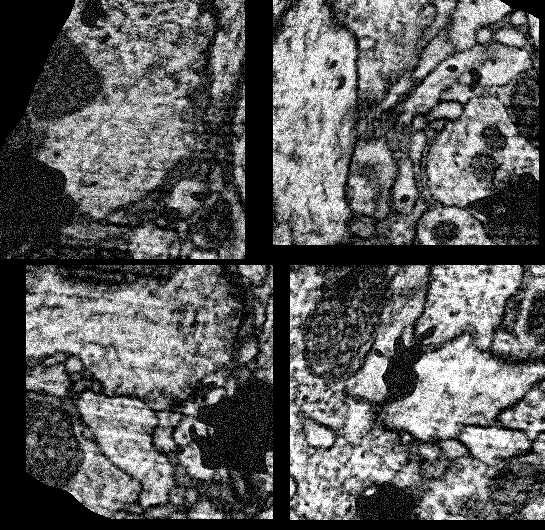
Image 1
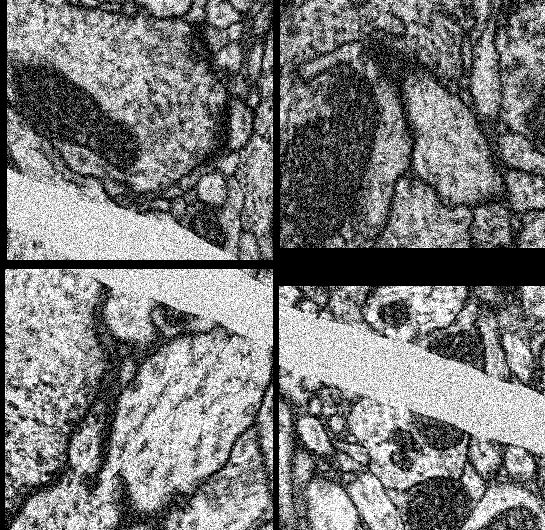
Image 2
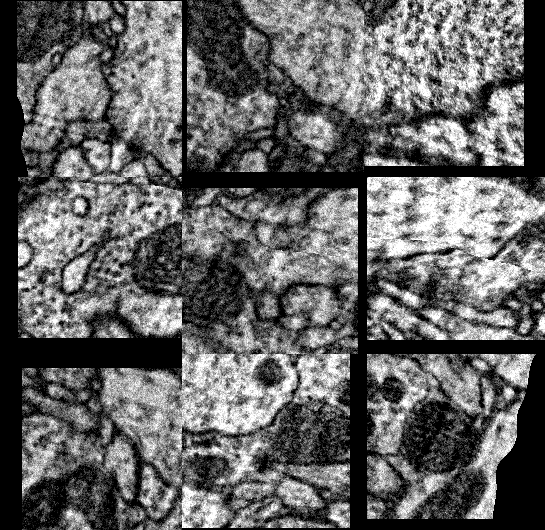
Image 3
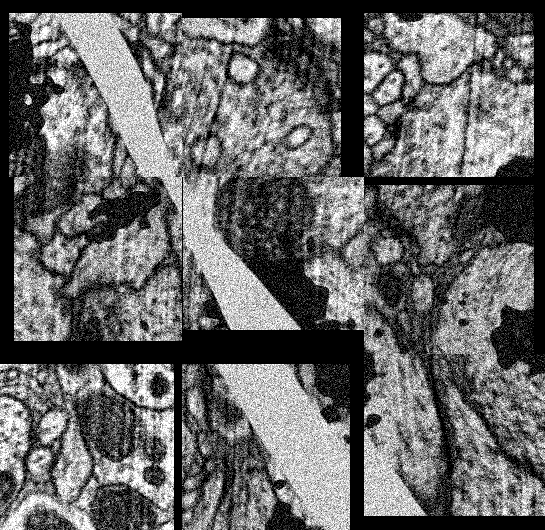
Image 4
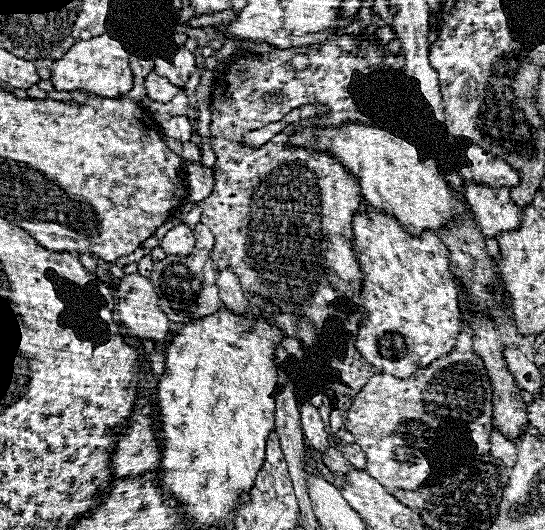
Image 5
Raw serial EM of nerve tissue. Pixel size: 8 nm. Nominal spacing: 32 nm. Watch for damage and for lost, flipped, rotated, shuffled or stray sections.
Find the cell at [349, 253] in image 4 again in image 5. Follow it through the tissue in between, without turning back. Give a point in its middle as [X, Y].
[232, 294]

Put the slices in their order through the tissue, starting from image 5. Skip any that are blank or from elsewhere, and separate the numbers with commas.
5, 2, 3, 1, 4

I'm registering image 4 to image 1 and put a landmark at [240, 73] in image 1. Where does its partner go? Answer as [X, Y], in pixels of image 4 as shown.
[447, 419]

